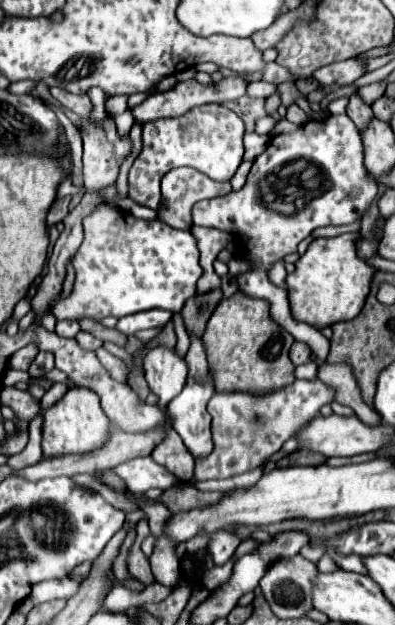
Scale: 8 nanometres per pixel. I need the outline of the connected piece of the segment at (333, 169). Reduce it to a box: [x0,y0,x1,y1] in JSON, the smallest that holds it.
[191,115,377,361]

